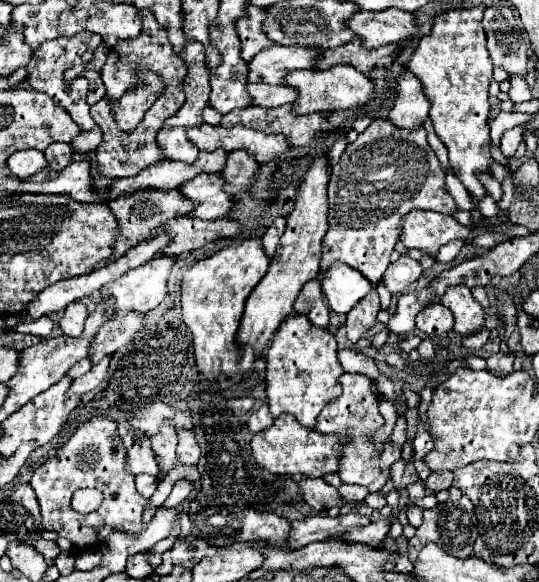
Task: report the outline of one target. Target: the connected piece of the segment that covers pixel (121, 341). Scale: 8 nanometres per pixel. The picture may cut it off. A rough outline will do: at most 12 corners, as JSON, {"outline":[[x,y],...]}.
{"outline":[[128,312],[102,324],[90,358],[104,356],[132,344],[146,314]]}

